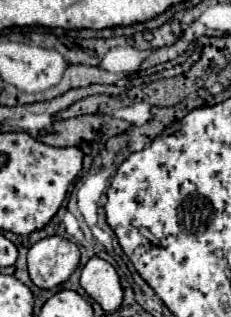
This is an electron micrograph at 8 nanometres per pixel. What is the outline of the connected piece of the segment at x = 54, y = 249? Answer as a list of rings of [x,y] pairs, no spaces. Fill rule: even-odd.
[[[62,236],[44,238],[28,252],[28,272],[38,288],[54,288],[62,284],[78,264],[78,246]]]

